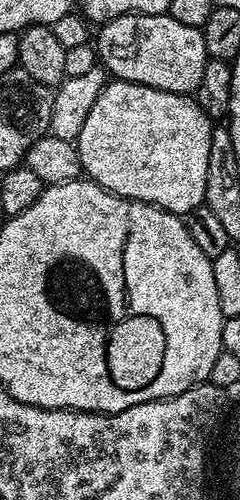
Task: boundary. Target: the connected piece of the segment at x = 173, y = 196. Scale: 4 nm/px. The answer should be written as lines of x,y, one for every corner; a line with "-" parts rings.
113,79
105,83
98,102
90,109
82,134
74,142
80,155
83,175
115,196
141,200
165,208
178,217
201,207
206,194
206,166
210,163
210,134
214,122
196,104
191,95
167,92
129,80

